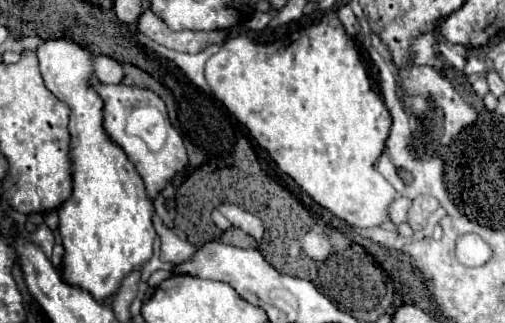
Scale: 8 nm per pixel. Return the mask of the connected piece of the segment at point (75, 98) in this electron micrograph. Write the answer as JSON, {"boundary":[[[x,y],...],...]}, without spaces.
{"boundary":[[[69,37],[43,39],[35,49],[47,89],[69,105],[69,159],[73,193],[59,207],[59,233],[65,247],[63,277],[83,285],[97,301],[113,295],[121,279],[145,265],[153,253],[155,205],[127,153],[103,129],[103,99],[93,89],[95,55]]]}

